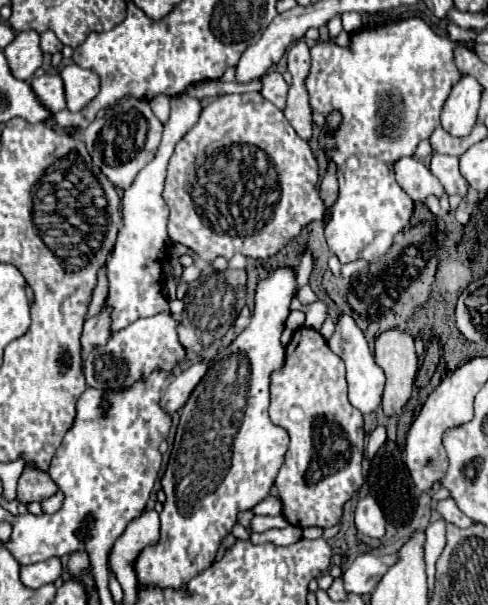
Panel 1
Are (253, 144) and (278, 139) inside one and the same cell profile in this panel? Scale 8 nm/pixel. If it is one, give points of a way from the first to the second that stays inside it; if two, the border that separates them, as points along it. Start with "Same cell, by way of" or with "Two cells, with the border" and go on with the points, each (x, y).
Same cell, by way of (264, 137)

